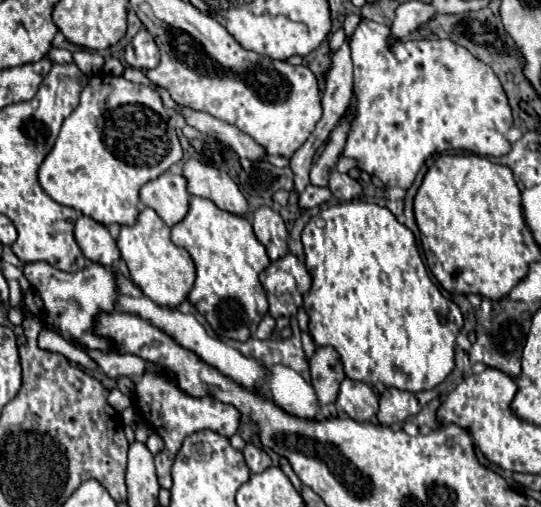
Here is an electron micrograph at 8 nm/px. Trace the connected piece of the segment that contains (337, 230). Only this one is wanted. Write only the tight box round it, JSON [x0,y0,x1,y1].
[302,202,464,392]

